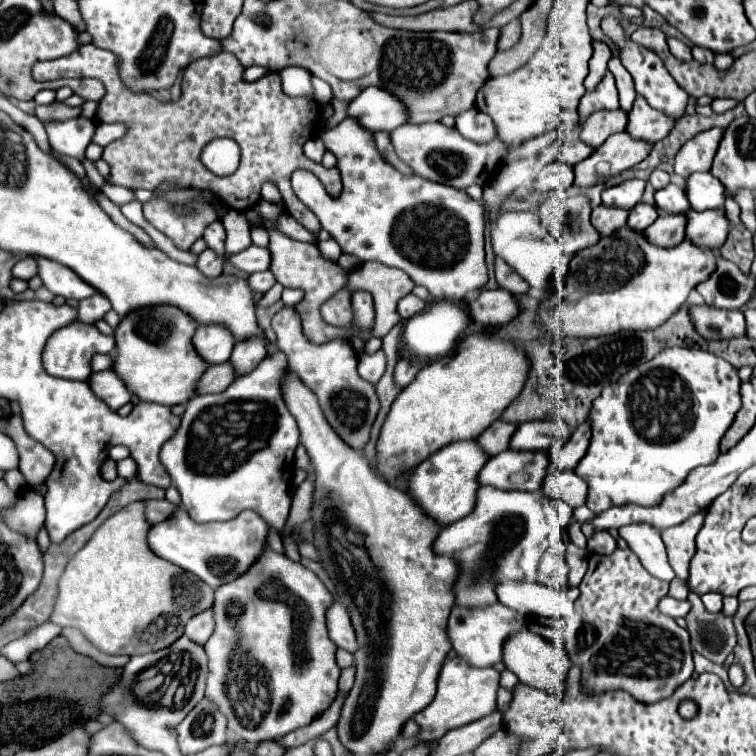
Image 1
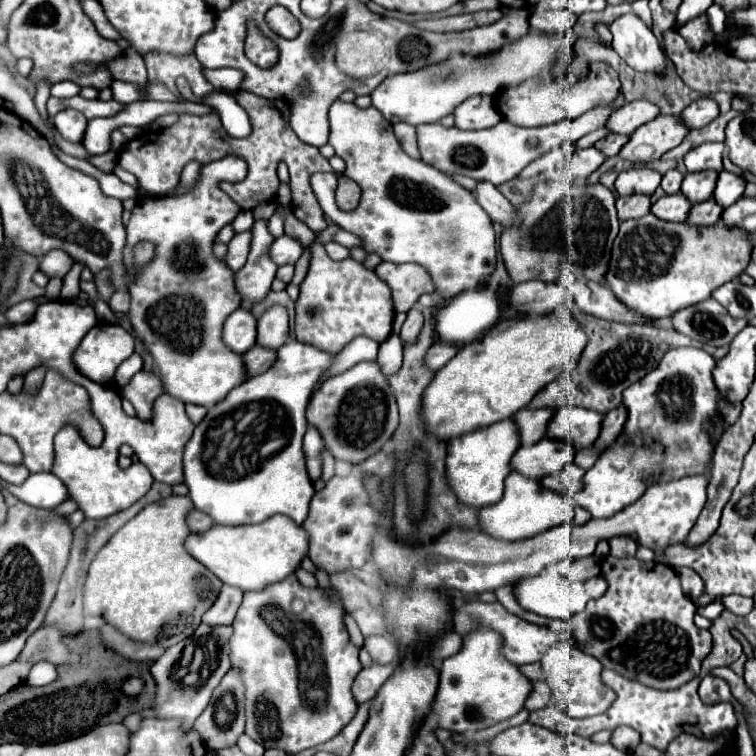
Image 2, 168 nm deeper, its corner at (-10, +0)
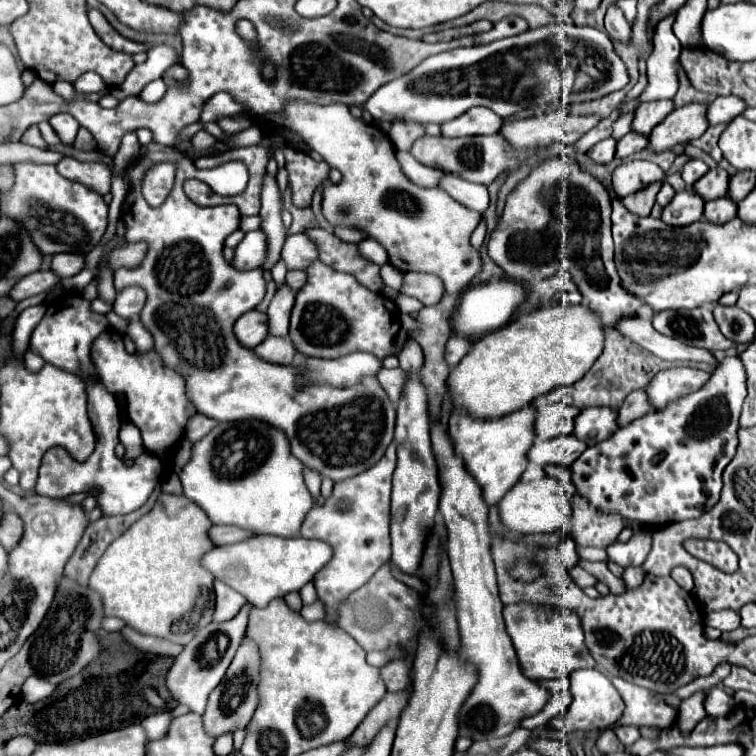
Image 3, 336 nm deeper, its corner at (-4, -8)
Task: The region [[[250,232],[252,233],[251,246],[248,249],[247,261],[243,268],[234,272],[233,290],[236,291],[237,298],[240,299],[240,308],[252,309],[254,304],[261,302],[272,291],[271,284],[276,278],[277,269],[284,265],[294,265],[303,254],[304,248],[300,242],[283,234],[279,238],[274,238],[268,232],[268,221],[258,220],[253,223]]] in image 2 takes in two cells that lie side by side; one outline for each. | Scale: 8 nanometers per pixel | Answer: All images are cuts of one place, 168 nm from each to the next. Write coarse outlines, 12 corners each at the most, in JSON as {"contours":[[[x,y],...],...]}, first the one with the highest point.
{"contours":[[[268,221],[253,223],[243,268],[234,272],[240,308],[272,291],[278,266],[268,255]],[[286,234],[268,245],[278,267],[294,265],[303,254],[300,242]]]}

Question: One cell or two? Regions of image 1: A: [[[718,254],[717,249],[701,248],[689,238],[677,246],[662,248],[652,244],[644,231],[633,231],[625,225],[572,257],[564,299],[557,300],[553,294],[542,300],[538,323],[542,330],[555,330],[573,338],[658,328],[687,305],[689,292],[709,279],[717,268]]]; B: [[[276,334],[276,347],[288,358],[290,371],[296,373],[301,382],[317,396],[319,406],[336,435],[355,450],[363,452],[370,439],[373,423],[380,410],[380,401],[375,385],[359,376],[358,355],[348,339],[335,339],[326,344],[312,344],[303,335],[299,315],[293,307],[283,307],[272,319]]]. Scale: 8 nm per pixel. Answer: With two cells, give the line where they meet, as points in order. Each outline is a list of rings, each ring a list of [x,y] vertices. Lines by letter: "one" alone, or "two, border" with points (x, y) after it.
A: one
B: one

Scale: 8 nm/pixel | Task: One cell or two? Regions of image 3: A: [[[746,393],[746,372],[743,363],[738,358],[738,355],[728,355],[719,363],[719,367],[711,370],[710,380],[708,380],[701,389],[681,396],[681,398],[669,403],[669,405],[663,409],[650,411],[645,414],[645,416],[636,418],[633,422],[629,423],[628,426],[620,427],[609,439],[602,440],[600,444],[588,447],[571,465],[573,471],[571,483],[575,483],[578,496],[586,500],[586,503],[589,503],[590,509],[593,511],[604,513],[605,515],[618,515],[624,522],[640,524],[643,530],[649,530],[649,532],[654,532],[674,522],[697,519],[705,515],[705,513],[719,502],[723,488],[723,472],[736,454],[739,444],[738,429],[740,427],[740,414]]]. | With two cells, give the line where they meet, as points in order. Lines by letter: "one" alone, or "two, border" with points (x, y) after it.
A: one

